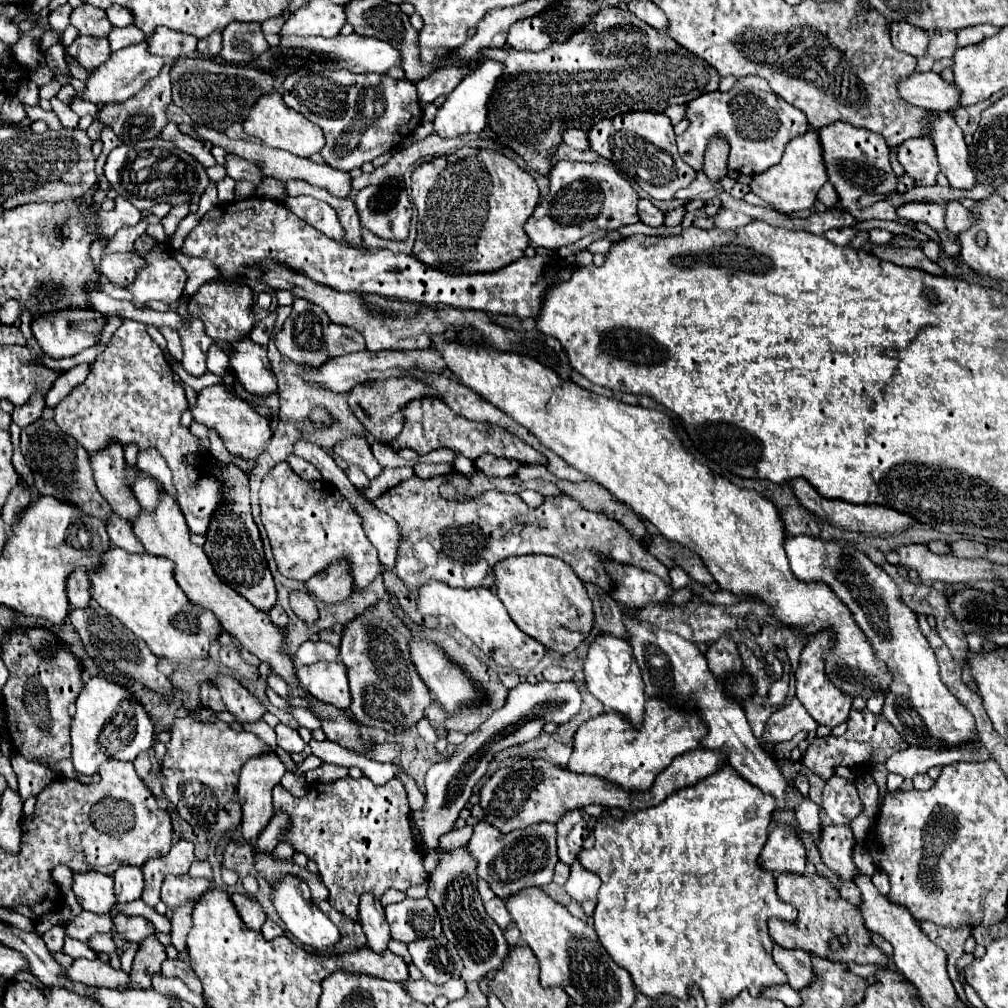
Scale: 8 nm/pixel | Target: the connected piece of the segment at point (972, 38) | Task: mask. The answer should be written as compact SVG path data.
M978 24L978 26L970 26L970 28L962 28L958 30L958 44L960 46L968 46L968 44L974 44L974 42L982 42L984 38L996 34L998 28L992 26L992 24Z

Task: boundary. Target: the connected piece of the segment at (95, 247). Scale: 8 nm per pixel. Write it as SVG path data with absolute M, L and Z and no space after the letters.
M100 239L92 243L90 248L90 255L92 256L94 266L97 272L101 272L101 258L104 252L104 249L108 245L109 239Z

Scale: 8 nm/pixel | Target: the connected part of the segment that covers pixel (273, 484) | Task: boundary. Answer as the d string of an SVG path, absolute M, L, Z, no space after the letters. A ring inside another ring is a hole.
M278 462L262 480L260 508L262 524L270 538L274 560L282 576L306 582L312 574L322 572L334 558L346 557L350 562L354 586L364 590L370 580L382 572L378 554L366 538L360 518L354 514L346 498L330 486L330 482L302 480L294 474L288 462Z

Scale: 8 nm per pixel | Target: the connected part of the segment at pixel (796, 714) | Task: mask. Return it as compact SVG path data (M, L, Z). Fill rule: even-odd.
M792 698L786 706L776 710L764 730L766 742L784 742L792 740L798 732L814 732L818 728L816 720L808 714L798 698Z

